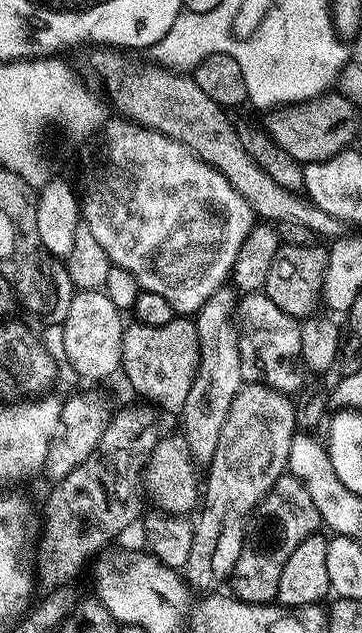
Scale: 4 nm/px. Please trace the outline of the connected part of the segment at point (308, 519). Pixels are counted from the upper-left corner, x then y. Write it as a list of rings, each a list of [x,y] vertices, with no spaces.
[[[290,473],[279,477],[265,499],[252,514],[241,555],[230,578],[232,594],[251,604],[270,604],[277,599],[277,586],[285,561],[305,539],[314,536],[322,526],[320,512],[309,491]]]

